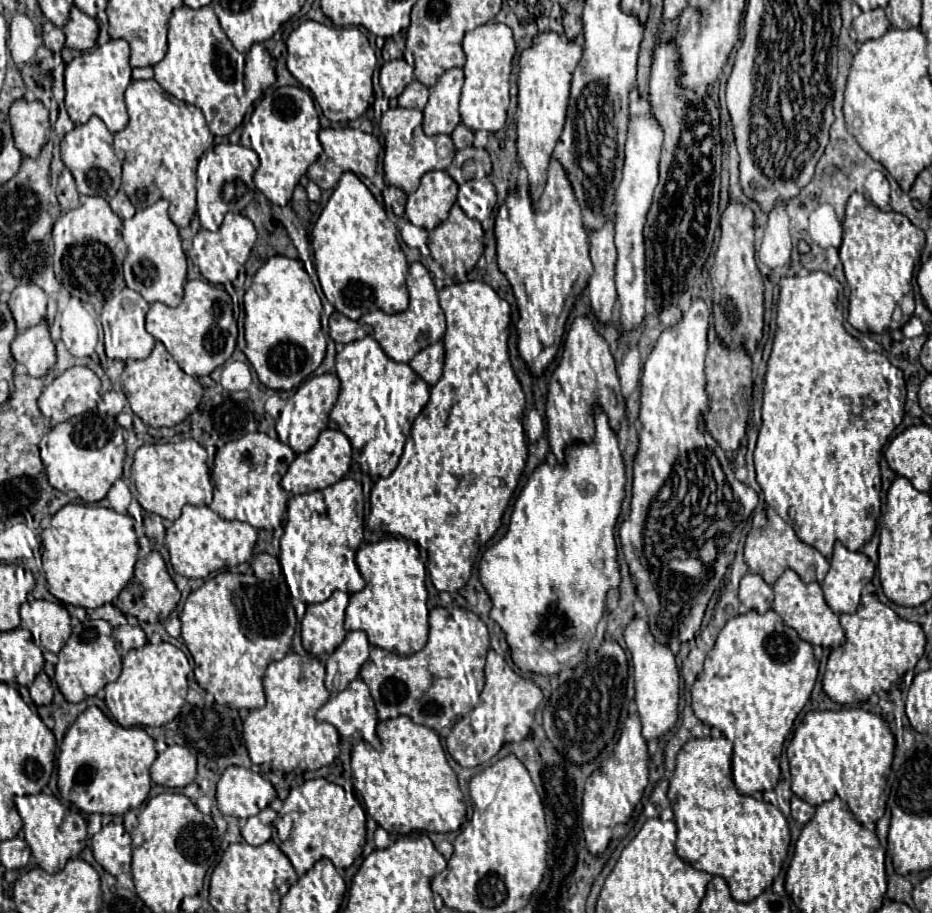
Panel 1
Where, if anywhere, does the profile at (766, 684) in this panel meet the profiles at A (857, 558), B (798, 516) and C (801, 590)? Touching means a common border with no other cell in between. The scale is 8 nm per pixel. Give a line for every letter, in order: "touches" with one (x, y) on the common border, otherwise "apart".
A: apart
B: apart
C: touches (791, 628)

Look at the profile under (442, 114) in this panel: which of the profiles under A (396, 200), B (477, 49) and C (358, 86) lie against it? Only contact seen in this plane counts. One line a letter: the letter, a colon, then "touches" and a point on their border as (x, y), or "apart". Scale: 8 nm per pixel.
A: apart
B: touches (460, 95)
C: apart

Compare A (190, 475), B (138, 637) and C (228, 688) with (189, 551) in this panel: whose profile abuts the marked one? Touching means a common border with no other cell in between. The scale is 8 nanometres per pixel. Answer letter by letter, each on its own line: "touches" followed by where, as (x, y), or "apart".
A: touches (188, 504)
B: apart
C: touches (215, 573)

